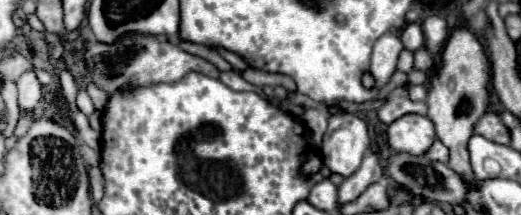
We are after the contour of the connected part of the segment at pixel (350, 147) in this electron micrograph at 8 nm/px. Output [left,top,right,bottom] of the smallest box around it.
[322,112,370,176]

